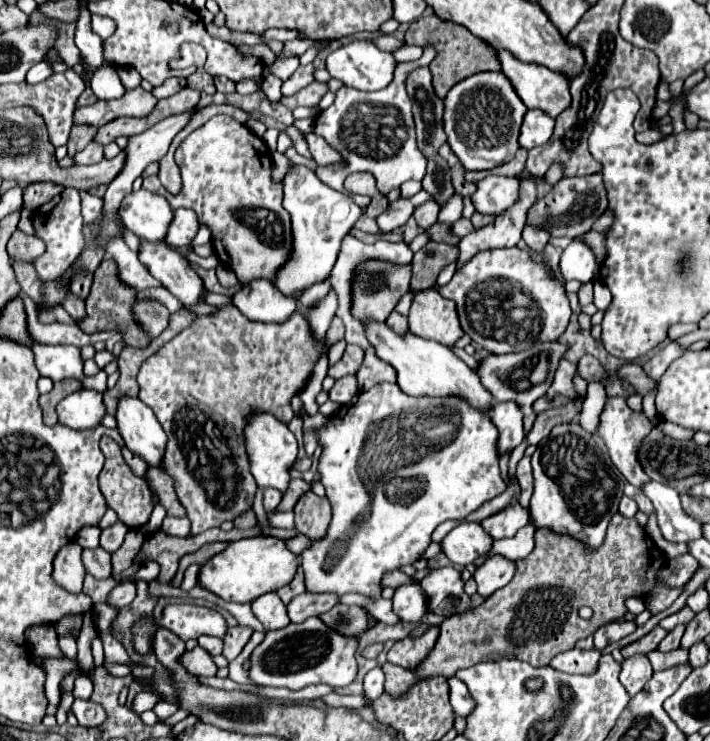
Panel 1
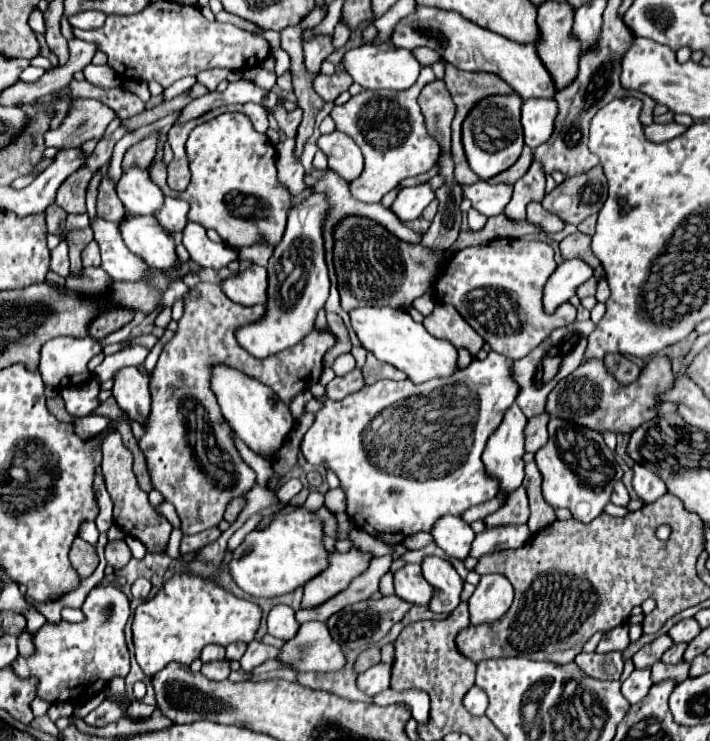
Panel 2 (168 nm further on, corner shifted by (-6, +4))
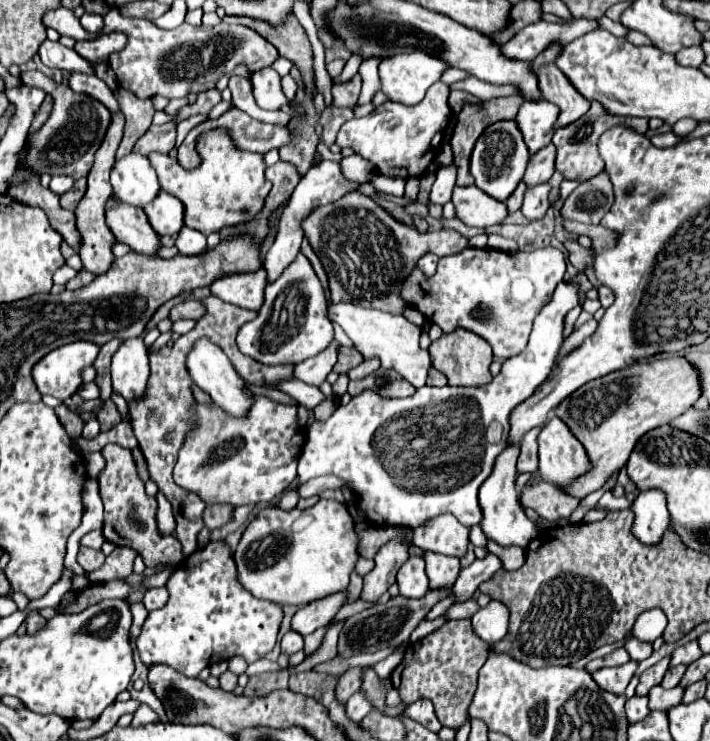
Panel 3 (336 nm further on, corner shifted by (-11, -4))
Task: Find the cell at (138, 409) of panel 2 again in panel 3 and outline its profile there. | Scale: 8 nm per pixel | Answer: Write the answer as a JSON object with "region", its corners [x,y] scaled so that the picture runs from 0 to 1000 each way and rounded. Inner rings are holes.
{"region":[[[201,455],[170,463],[156,487],[156,511],[159,528],[170,530],[179,541],[204,530],[210,511],[210,484]]]}

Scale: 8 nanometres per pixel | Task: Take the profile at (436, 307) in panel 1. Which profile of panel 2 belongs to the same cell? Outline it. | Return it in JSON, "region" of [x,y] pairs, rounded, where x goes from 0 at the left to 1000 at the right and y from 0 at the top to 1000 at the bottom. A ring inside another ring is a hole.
{"region":[[[614,409],[611,420],[603,428],[597,428],[594,439],[606,452],[631,457],[637,466],[642,466],[642,471],[656,468],[665,479],[670,479],[682,466],[682,457],[651,430],[651,425],[642,422],[637,412]]]}

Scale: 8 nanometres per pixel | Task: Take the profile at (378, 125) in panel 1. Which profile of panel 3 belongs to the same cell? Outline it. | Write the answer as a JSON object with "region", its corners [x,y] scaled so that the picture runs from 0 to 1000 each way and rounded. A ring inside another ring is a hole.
{"region":[[[613,112],[599,134],[587,142],[568,142],[568,139],[554,139],[545,136],[542,142],[531,144],[523,155],[517,158],[500,158],[489,163],[480,177],[475,179],[475,196],[477,198],[494,198],[500,206],[508,212],[520,215],[537,236],[545,239],[590,239],[599,233],[601,223],[613,215],[624,179],[632,169],[632,117],[627,112]],[[610,193],[610,201],[607,201]]]}

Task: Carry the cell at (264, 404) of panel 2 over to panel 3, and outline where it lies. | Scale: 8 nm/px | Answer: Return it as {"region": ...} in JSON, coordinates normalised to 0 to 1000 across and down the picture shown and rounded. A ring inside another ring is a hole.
{"region":[[[280,457],[275,460],[275,466],[269,468],[269,476],[263,479],[263,501],[272,511],[275,520],[280,520],[289,530],[297,533],[297,538],[311,549],[320,552],[323,560],[328,563],[339,563],[351,555],[356,533],[354,528],[342,520],[342,511],[334,506],[331,495],[325,493],[323,482],[297,460],[297,457]]]}

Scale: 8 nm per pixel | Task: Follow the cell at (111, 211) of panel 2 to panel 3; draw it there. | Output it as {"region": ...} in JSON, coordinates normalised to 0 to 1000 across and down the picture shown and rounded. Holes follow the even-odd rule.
{"region":[[[170,117],[162,123],[162,134],[179,161],[176,182],[173,182],[173,190],[165,201],[165,215],[168,215],[168,212],[185,206],[190,190],[210,174],[218,147],[215,147],[213,136],[196,136],[187,126],[182,126],[179,120],[170,120]]]}

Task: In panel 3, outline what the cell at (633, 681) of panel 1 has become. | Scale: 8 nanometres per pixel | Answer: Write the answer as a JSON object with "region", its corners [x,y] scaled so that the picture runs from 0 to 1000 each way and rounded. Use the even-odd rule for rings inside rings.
{"region":[[[889,941],[883,943],[880,949],[880,962],[883,962],[883,970],[886,976],[894,976],[894,973],[906,973],[906,968],[914,965],[914,954],[911,954],[911,941]]]}

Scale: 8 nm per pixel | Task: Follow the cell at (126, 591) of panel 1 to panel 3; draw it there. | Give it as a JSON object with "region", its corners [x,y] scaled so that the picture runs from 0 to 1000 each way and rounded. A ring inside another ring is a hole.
{"region":[[[224,792],[224,795],[210,795],[204,803],[201,803],[201,816],[210,822],[210,825],[218,825],[218,822],[227,822],[238,808],[238,800],[232,792]]]}

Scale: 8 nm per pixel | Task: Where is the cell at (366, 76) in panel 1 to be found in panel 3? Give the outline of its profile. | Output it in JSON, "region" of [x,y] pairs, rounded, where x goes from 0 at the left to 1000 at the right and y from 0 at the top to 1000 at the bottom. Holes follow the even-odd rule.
{"region":[[[590,69],[545,77],[534,88],[537,123],[551,136],[585,142],[630,93],[632,88],[627,82]]]}

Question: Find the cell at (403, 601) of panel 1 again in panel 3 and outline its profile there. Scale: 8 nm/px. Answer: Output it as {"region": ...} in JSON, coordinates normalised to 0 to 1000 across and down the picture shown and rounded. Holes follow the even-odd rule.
{"region":[[[576,749],[576,754],[559,771],[559,789],[562,789],[562,800],[579,808],[590,808],[604,798],[599,757],[590,749]]]}

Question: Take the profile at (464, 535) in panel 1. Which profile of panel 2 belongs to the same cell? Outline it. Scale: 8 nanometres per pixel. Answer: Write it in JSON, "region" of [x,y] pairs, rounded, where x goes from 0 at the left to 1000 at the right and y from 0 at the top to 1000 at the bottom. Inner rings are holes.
{"region":[[[628,695],[608,714],[611,733],[628,744],[631,752],[656,754],[662,749],[662,735],[668,730],[665,711],[648,698]]]}

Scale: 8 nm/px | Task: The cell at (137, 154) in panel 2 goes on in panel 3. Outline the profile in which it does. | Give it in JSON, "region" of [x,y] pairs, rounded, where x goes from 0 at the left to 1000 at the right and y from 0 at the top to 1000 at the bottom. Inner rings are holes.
{"region":[[[232,166],[232,169],[213,169],[210,177],[190,193],[187,204],[210,209],[213,204],[224,206],[238,206],[246,198],[246,166]]]}

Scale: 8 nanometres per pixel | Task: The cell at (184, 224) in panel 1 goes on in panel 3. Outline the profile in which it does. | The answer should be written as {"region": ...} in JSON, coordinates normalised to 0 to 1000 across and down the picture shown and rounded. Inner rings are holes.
{"region":[[[224,258],[213,277],[201,277],[201,285],[221,317],[249,317],[258,306],[258,274],[238,260]]]}

